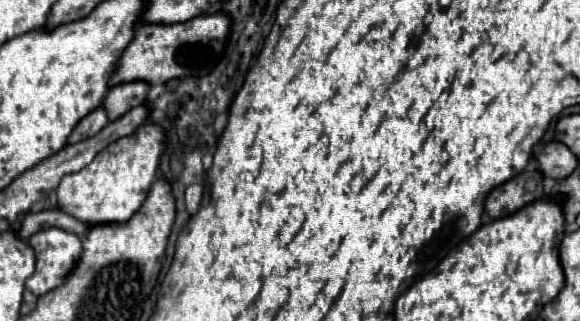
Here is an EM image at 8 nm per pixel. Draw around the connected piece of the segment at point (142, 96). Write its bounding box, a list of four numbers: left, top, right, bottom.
[104,81,150,121]

